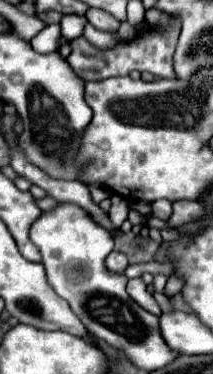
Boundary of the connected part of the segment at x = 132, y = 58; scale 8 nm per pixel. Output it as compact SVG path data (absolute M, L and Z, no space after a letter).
M175 18L175 22L171 24L171 28L167 28L165 32L145 32L141 34L137 40L119 44L113 50L99 50L93 44L89 44L83 36L75 38L71 42L71 56L67 58L69 66L73 68L73 72L83 78L83 80L103 80L103 78L111 78L111 76L127 76L133 70L139 72L151 72L159 78L175 78L175 70L173 70L173 50L177 46L177 38L179 38L179 26L181 20Z

